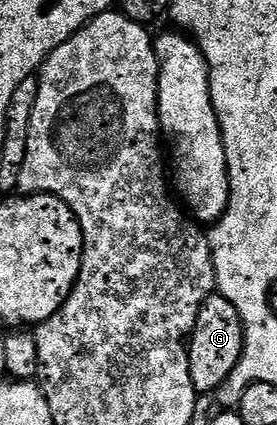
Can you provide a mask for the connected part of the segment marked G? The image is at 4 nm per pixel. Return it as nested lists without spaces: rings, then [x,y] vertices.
[[[213,294],[206,297],[187,346],[190,378],[197,393],[215,393],[216,389],[228,379],[228,375],[236,369],[236,363],[244,353],[244,327],[238,310],[234,310],[234,306],[230,306],[230,302],[226,302],[224,296]]]

